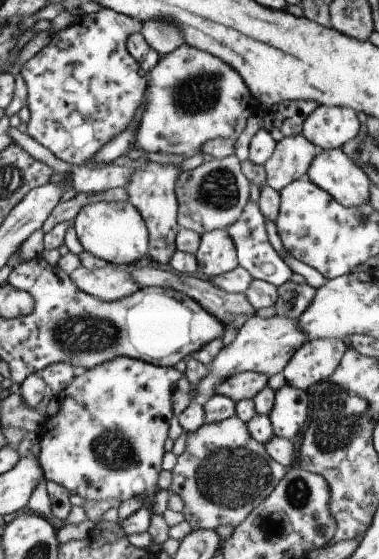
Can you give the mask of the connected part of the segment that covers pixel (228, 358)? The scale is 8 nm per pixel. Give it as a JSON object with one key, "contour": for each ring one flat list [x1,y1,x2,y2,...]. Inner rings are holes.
{"contour":[[256,315,251,316,238,327,238,333,232,339,232,342,223,346,211,363,207,365,208,372,205,377,195,390,190,387,188,396,192,401,202,402,215,394,216,387,226,377,237,372,249,370,266,376,279,373,285,367,293,352,309,340,311,340,310,337,298,326,297,318,288,318,287,316,259,318]]}

